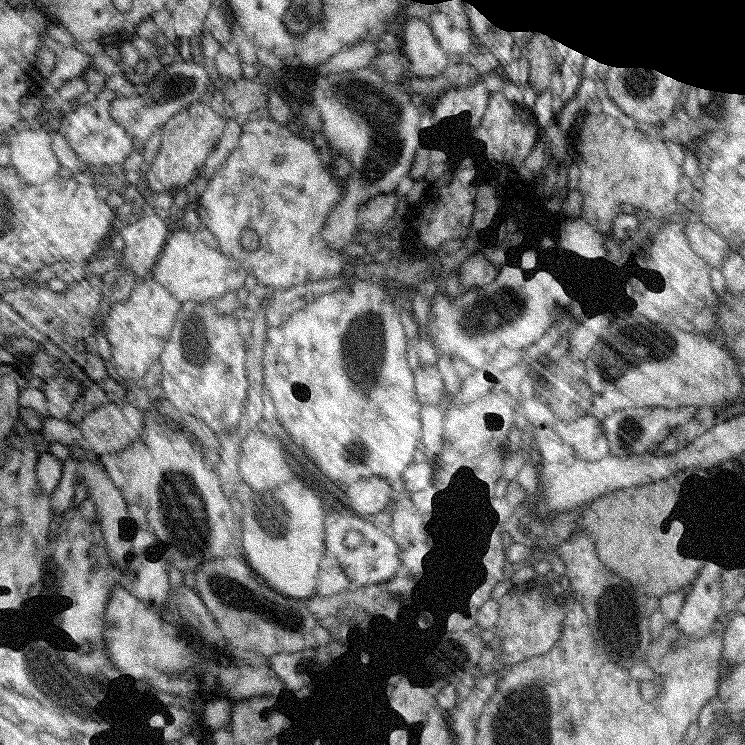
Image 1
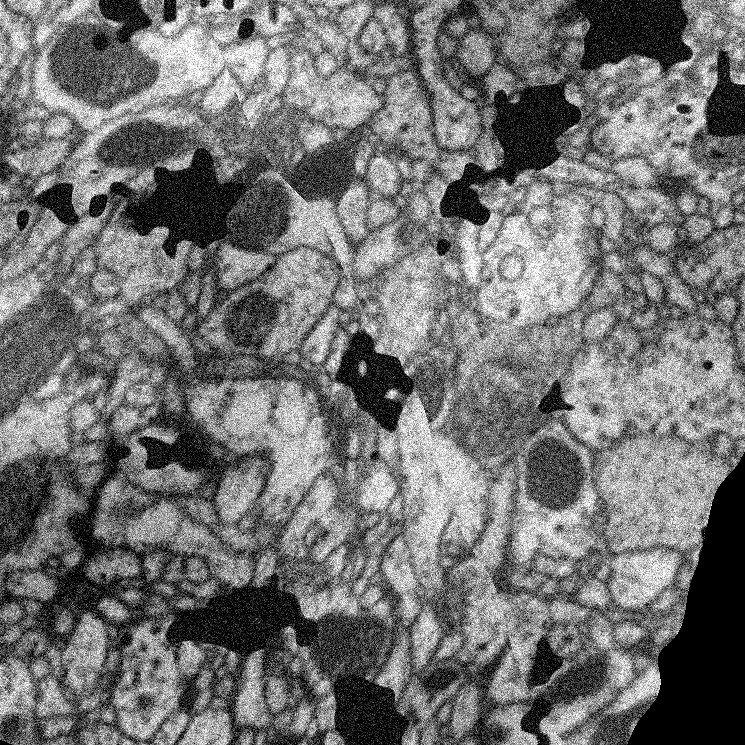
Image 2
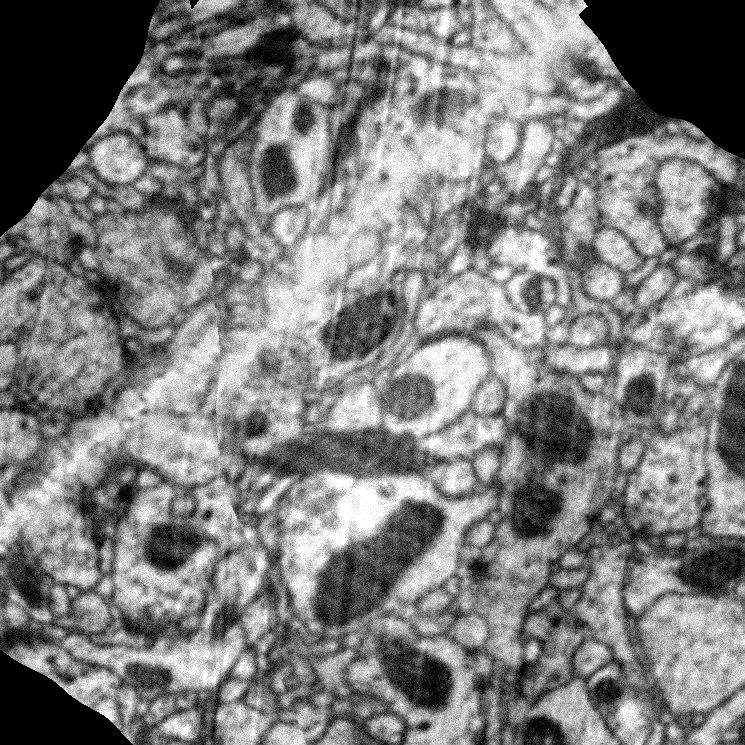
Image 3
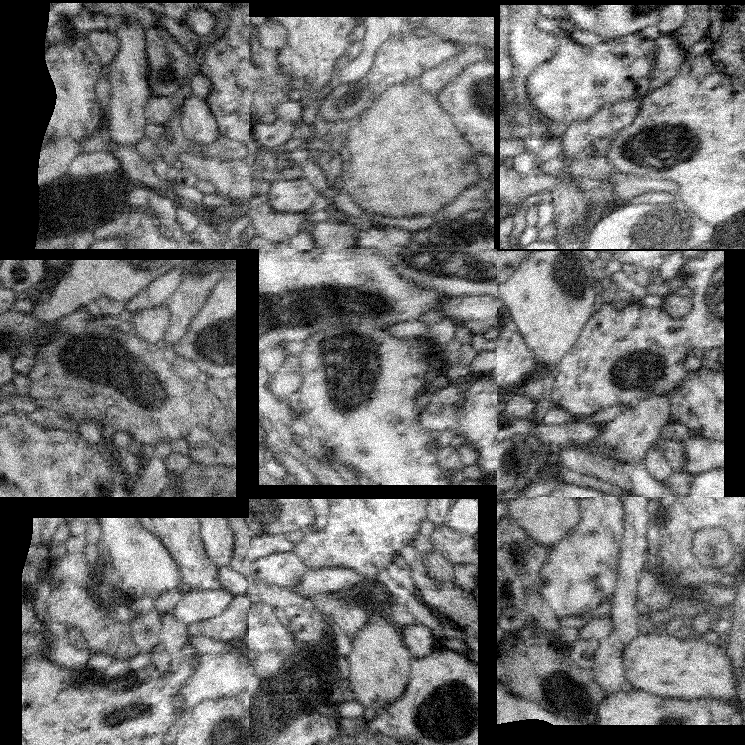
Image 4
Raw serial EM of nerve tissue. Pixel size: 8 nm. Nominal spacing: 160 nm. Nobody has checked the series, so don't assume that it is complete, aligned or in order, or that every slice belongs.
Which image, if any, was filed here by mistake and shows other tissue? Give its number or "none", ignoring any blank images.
none

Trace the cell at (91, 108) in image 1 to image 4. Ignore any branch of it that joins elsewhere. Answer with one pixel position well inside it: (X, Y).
(467, 515)

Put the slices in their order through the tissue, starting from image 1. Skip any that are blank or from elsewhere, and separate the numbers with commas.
1, 3, 4, 2

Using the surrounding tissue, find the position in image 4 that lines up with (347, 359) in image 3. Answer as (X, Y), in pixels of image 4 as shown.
(691, 159)

